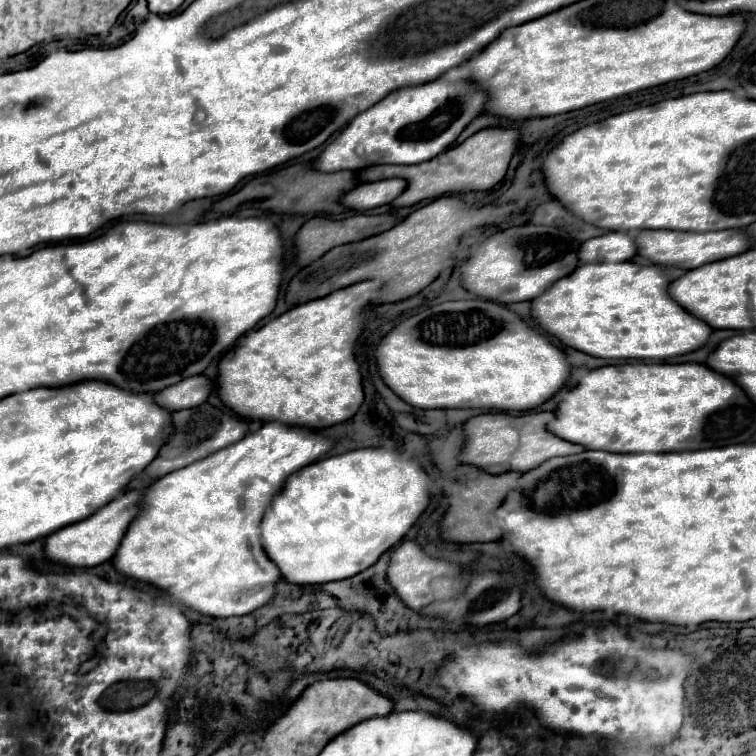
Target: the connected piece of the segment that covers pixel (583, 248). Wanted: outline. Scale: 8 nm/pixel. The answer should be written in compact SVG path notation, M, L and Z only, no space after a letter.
M606 233L580 245L580 263L620 263L636 255L636 243L628 233Z

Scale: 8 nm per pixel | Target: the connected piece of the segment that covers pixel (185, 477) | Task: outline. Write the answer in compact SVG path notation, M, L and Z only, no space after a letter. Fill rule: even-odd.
M264 423L258 431L248 433L236 445L212 453L204 461L196 461L184 469L164 475L146 487L140 511L130 523L130 531L120 541L112 557L118 573L148 583L172 597L172 601L208 615L232 617L246 615L270 601L274 585L280 579L278 567L266 557L260 543L260 521L272 497L282 489L284 479L298 469L318 461L334 445L334 439L322 437L306 427L288 427L280 423Z

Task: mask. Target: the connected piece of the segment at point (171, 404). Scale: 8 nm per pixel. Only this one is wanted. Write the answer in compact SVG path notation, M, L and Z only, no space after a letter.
M196 375L180 381L178 385L170 385L168 389L162 389L154 395L156 405L168 411L180 411L180 409L192 409L196 405L202 405L212 391L212 381Z

